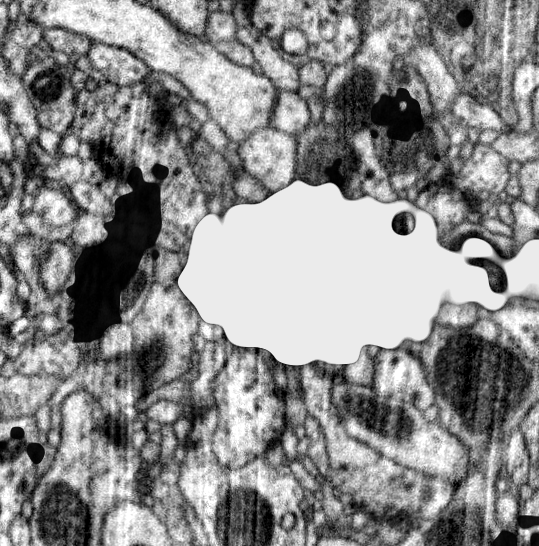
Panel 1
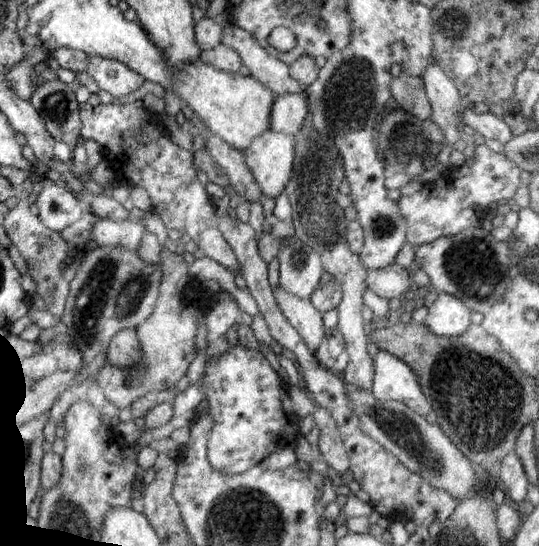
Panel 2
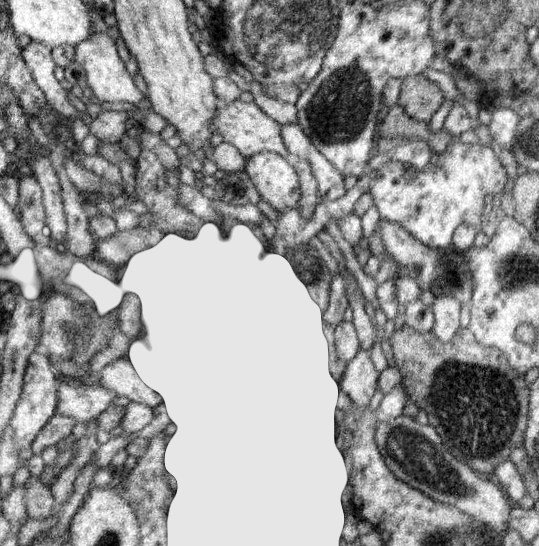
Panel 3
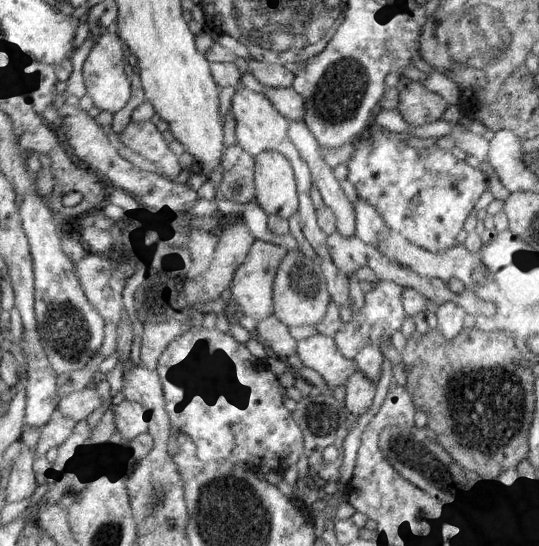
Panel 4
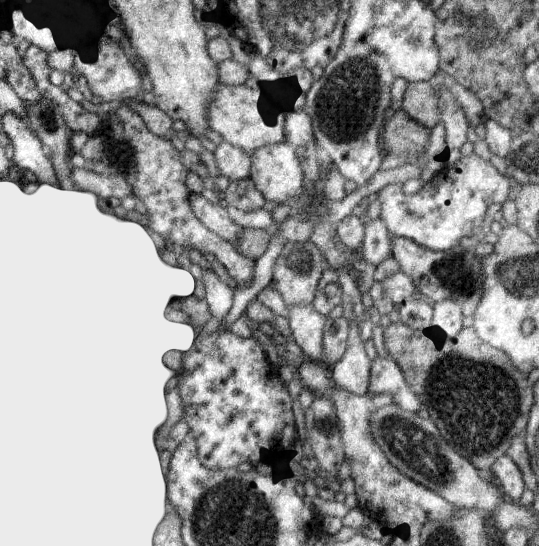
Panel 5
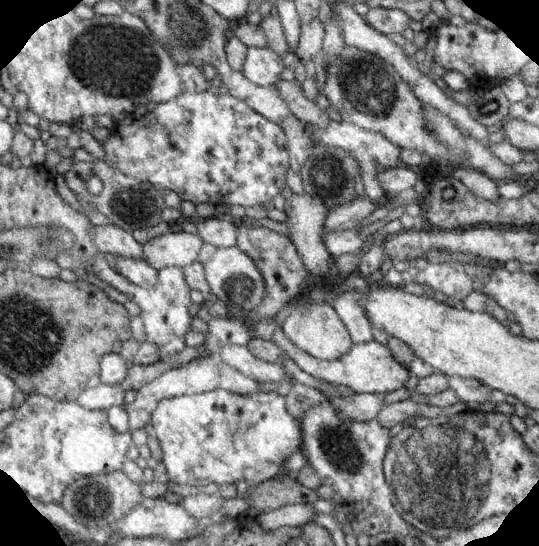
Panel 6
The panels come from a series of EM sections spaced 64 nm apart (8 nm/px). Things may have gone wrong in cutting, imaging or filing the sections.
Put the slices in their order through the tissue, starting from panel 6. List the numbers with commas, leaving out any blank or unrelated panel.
6, 4, 3, 5, 2, 1

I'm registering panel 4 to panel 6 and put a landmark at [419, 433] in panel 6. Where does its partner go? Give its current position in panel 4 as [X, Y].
[269, 47]

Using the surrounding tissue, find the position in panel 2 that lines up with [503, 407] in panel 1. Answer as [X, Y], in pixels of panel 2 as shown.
[498, 419]

